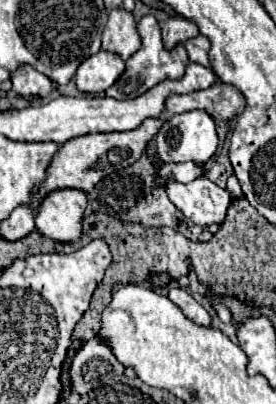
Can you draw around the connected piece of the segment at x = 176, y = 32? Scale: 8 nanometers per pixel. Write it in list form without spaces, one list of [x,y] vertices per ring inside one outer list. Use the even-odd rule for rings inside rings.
[[[171,16],[163,22],[163,42],[165,48],[173,48],[177,44],[185,44],[189,38],[195,38],[199,34],[193,20],[183,16]]]

